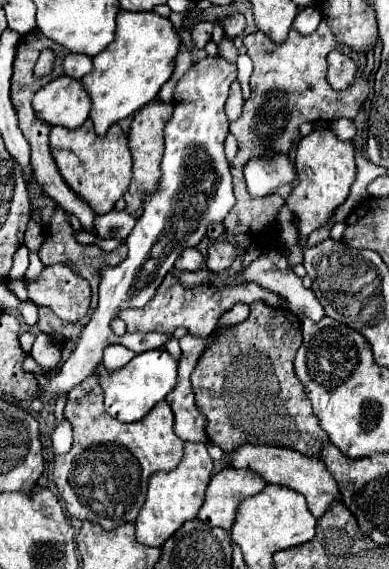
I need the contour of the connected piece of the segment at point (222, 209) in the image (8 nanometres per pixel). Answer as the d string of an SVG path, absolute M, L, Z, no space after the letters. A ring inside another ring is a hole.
M204 57L192 65L190 71L176 83L174 89L174 113L164 127L164 143L166 151L162 157L162 177L154 193L146 195L142 201L144 213L136 219L136 225L126 239L128 257L114 265L104 267L100 275L100 301L92 315L92 319L82 329L82 335L72 351L70 359L60 367L58 373L50 377L38 377L42 385L42 393L46 395L48 403L56 403L58 393L68 393L74 385L82 383L86 377L92 375L92 369L102 359L104 347L121 344L140 354L148 350L162 348L171 338L180 339L188 331L176 329L171 336L151 333L126 333L123 337L114 335L110 329L110 321L116 319L120 307L126 307L126 299L140 299L140 305L146 305L150 297L160 287L166 273L174 267L178 255L188 249L196 247L208 227L212 223L222 223L224 217L234 207L234 193L232 193L232 175L224 155L224 139L228 135L228 119L224 113L224 103L228 97L228 89L236 79L236 63L230 63L216 57Z

